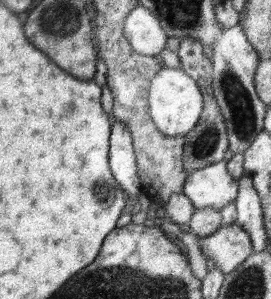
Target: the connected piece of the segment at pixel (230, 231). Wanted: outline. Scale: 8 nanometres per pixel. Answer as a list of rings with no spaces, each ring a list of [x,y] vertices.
[[[236,223],[220,226],[199,242],[207,259],[212,259],[225,274],[234,271],[254,251],[250,236]]]

